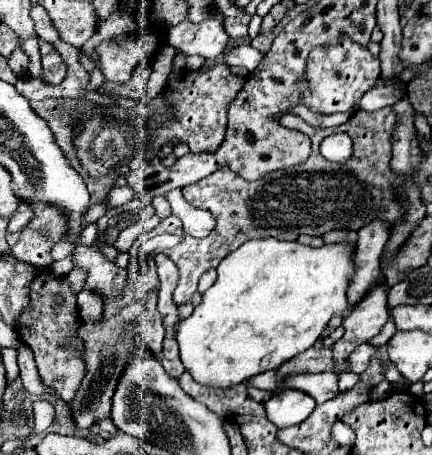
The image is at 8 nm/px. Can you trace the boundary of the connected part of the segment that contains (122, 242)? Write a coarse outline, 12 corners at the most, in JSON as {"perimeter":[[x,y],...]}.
{"perimeter":[[134,223],[121,231],[114,246],[127,252],[143,225]]}

